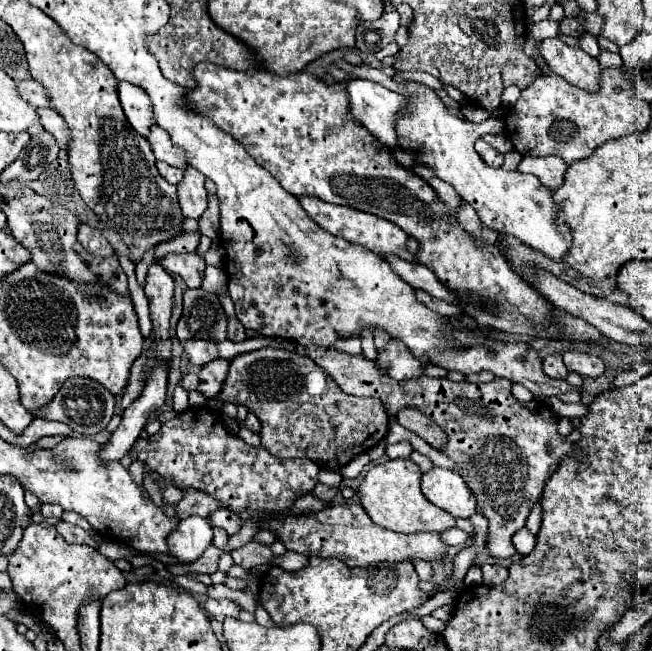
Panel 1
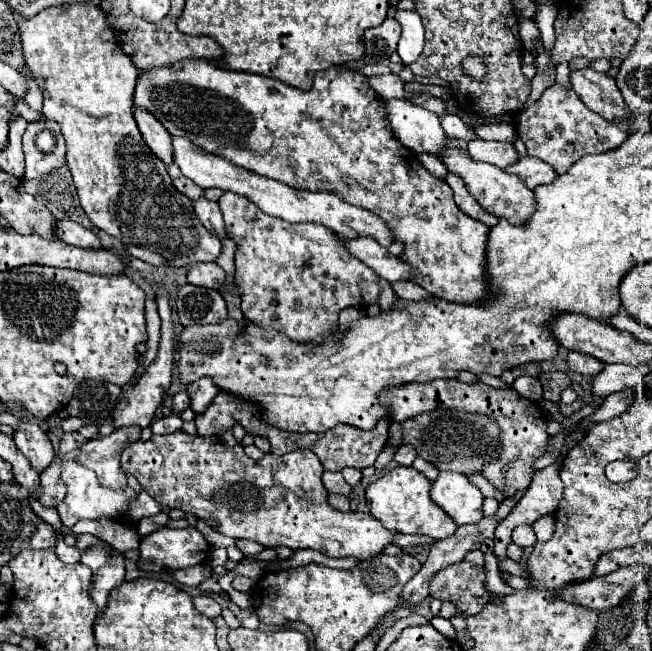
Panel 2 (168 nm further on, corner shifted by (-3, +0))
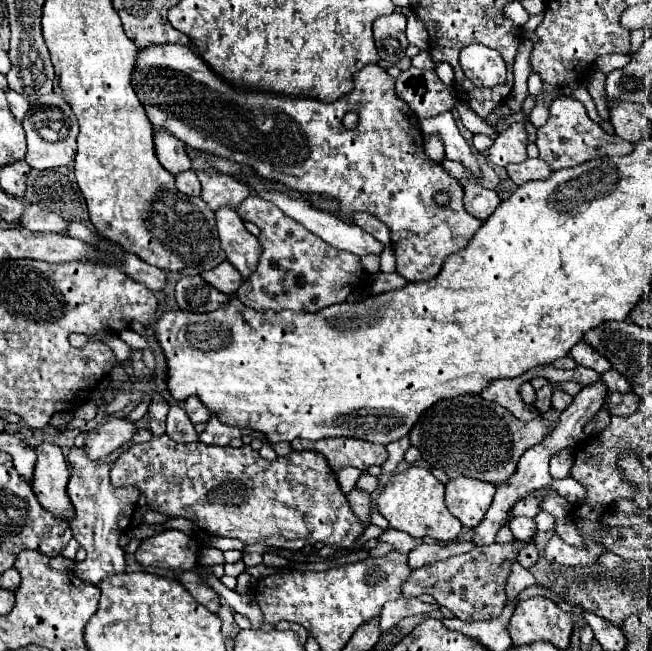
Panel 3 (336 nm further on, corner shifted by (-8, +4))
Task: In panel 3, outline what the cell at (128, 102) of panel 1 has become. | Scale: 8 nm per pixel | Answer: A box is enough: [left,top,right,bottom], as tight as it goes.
[155,130,191,176]

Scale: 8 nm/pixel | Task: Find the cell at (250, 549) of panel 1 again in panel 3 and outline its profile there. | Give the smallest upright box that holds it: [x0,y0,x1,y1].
[199,548,223,566]

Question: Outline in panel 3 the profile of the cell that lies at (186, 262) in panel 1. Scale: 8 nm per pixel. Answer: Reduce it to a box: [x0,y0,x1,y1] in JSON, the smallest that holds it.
[201,262,243,296]

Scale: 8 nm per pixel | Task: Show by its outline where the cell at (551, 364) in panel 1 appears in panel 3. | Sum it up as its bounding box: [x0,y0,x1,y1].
[551,390,571,412]

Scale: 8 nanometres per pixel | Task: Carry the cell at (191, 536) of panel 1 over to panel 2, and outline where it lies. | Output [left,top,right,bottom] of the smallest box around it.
[138,526,210,572]

